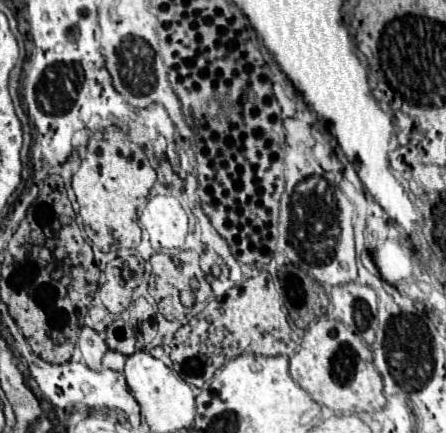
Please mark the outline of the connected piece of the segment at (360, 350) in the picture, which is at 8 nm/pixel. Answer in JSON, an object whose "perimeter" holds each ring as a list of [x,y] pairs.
{"perimeter":[[[320,318],[310,322],[296,354],[290,356],[290,374],[318,404],[328,406],[336,414],[374,412],[386,402],[370,346],[338,320]]]}

